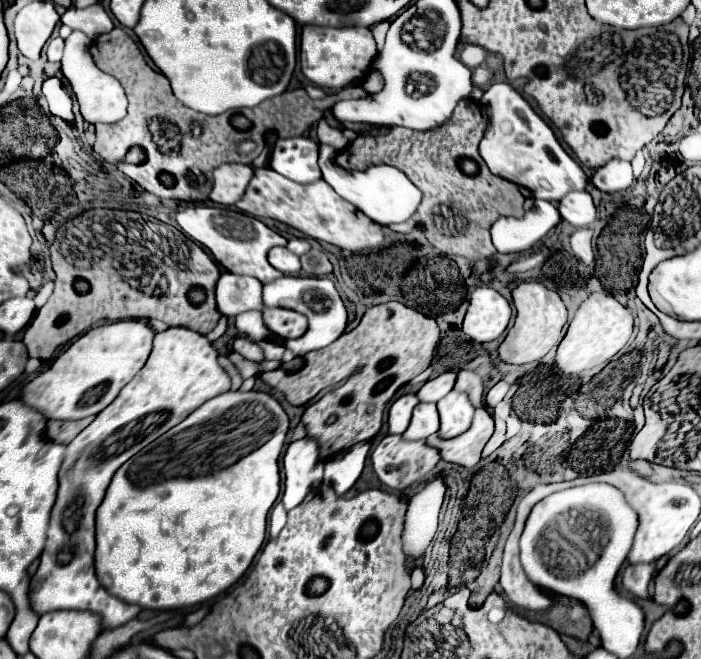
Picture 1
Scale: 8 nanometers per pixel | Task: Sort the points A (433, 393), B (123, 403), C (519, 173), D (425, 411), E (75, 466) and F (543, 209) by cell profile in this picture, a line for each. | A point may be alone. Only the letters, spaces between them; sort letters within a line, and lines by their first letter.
A
B E
C
D
F

